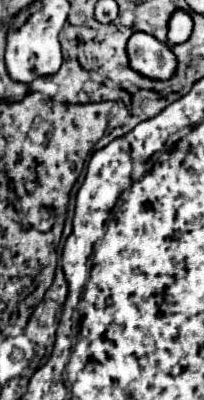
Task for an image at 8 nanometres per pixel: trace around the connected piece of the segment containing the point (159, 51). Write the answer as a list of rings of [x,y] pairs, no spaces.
[[[134,32],[126,42],[130,68],[150,80],[168,80],[176,72],[176,56],[170,46],[146,32]]]

